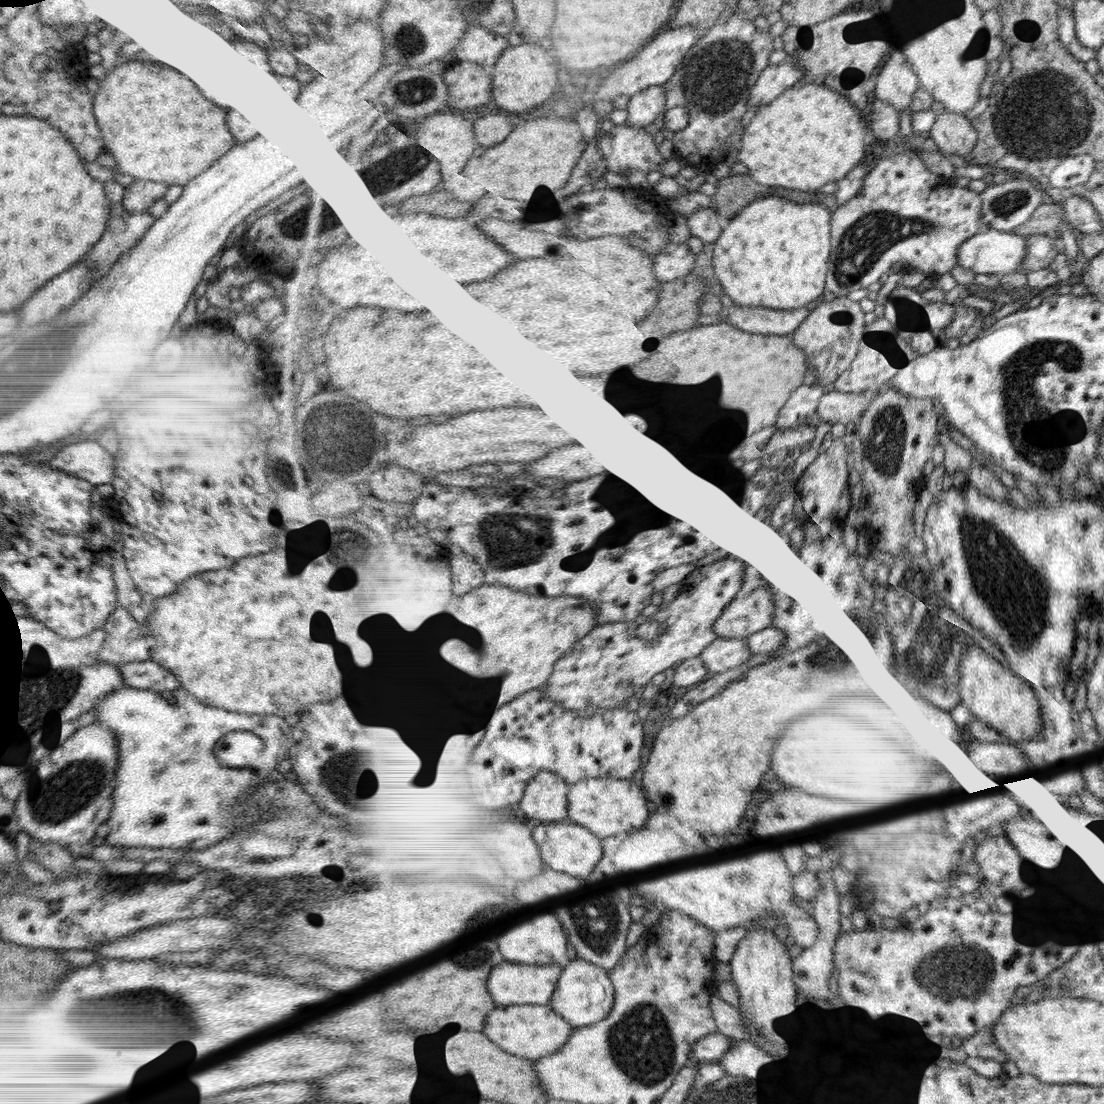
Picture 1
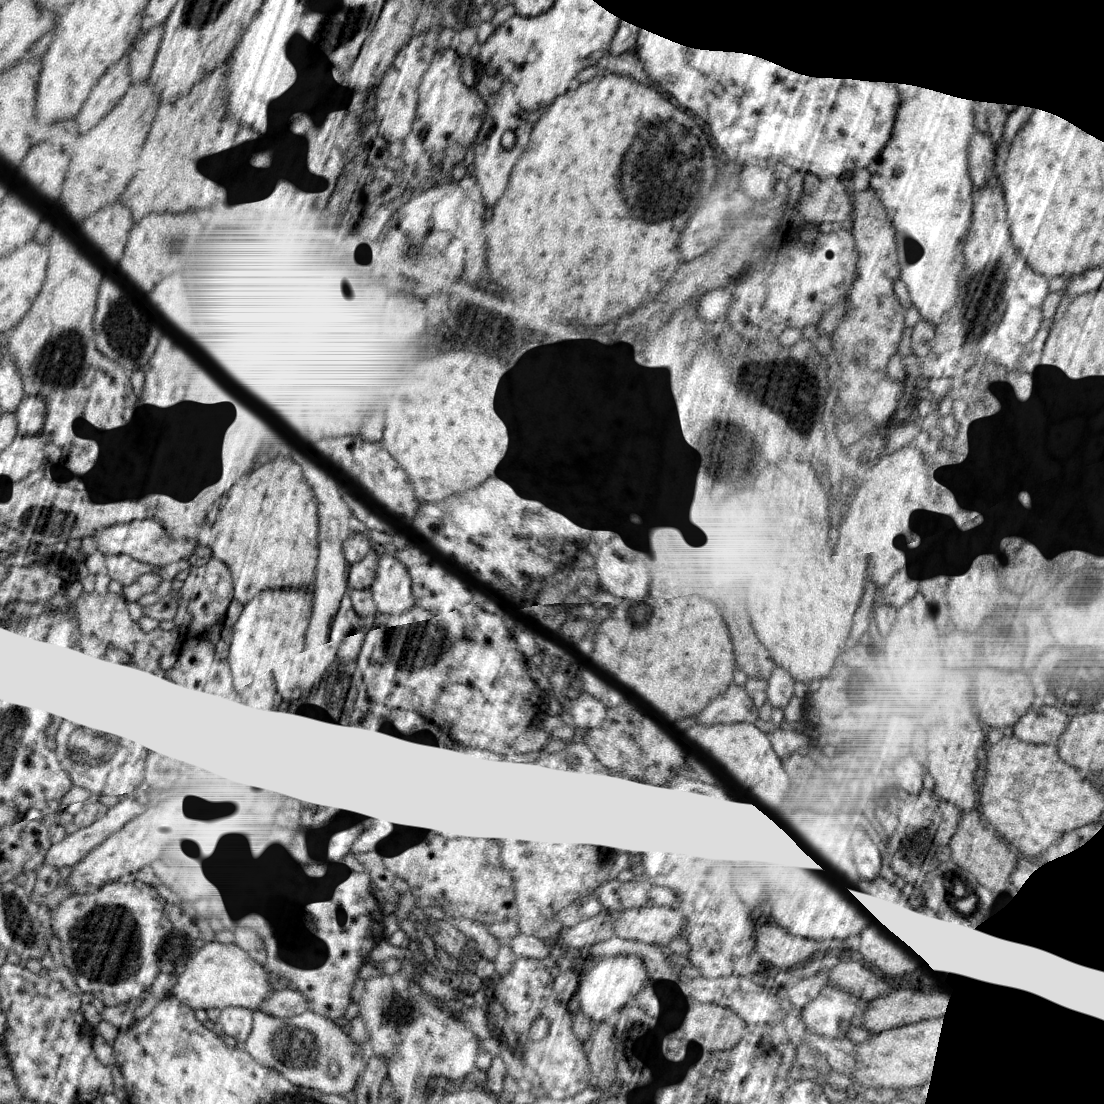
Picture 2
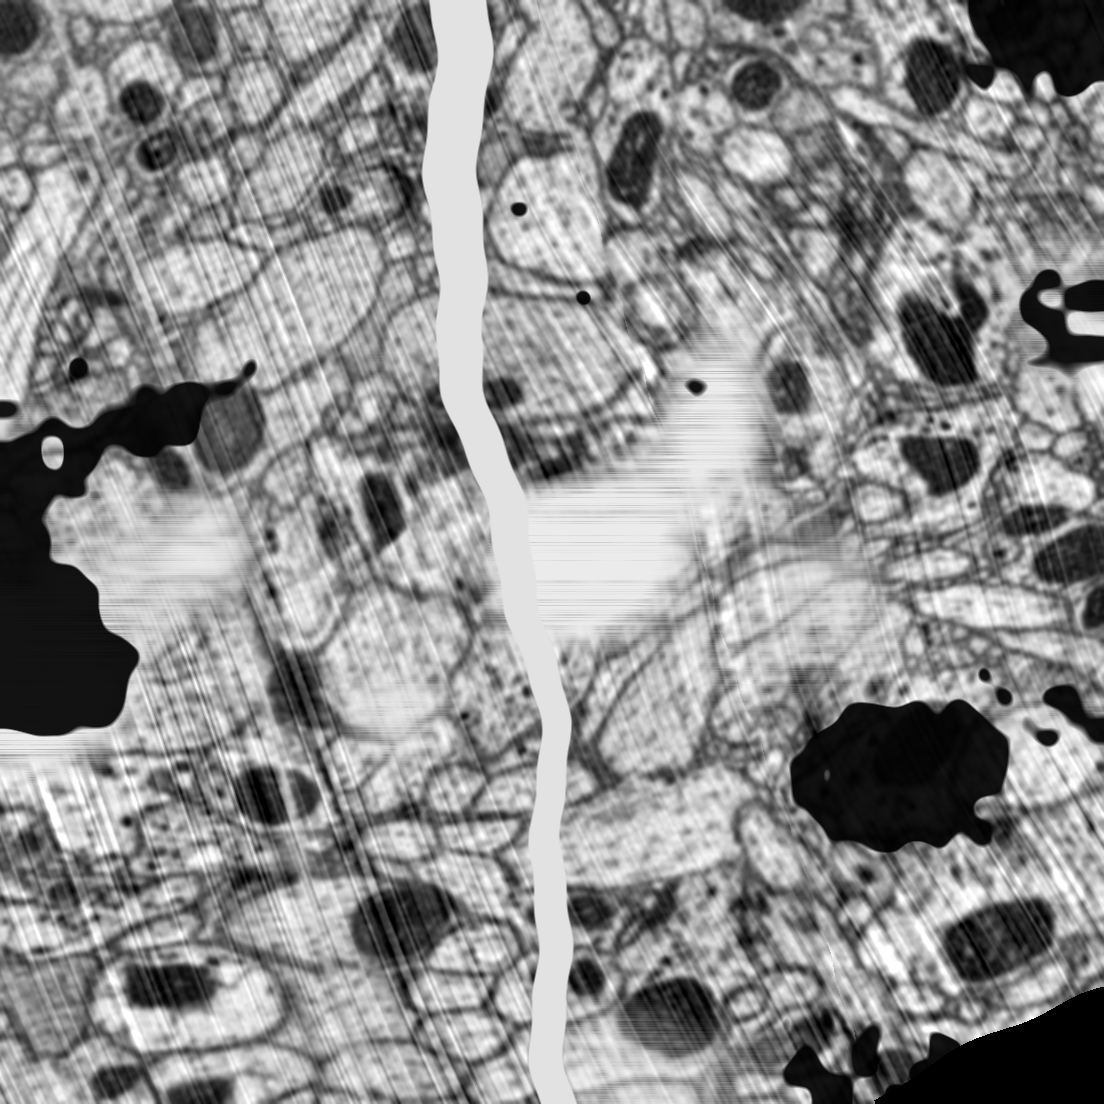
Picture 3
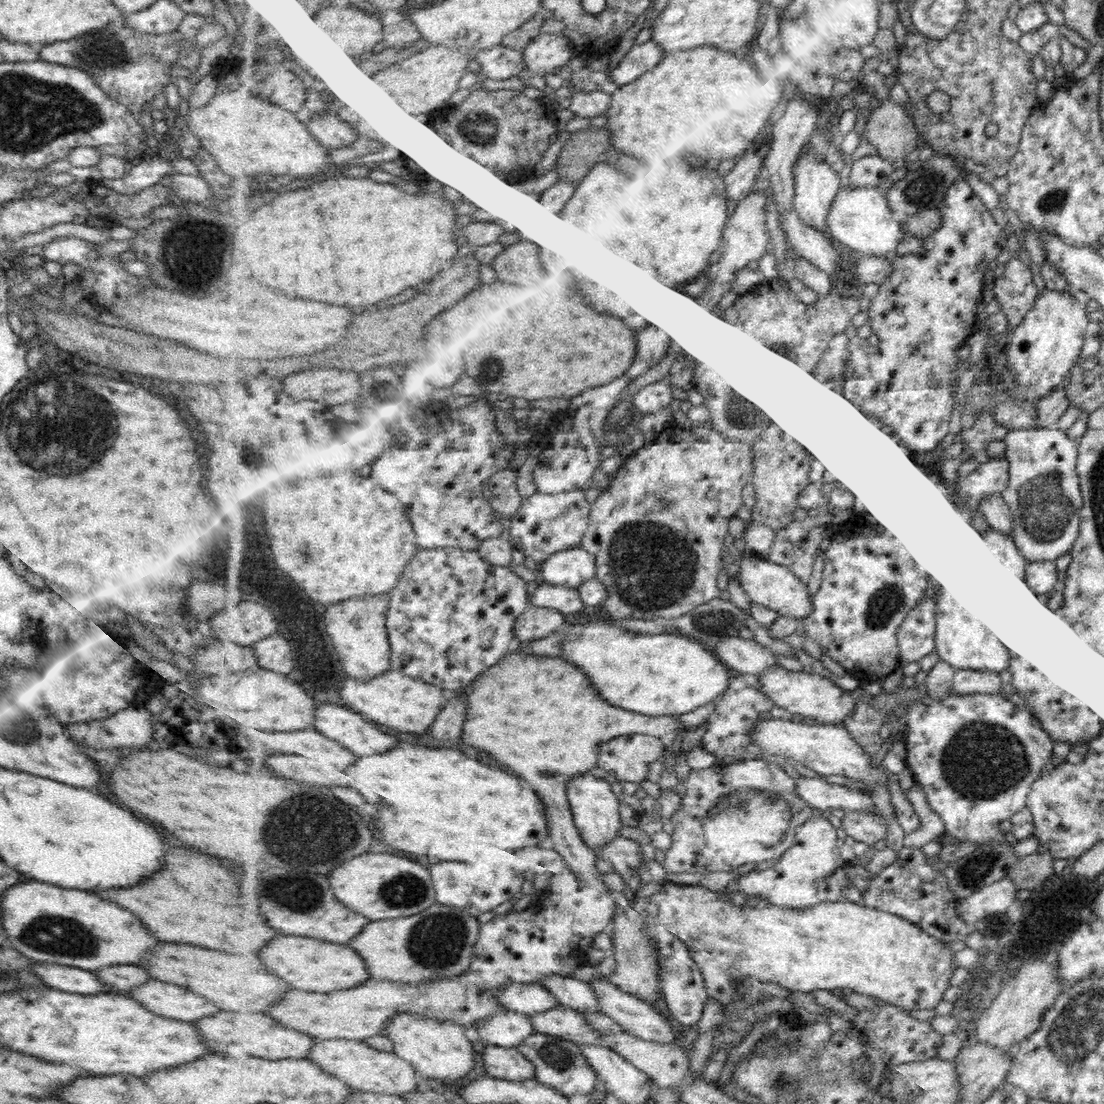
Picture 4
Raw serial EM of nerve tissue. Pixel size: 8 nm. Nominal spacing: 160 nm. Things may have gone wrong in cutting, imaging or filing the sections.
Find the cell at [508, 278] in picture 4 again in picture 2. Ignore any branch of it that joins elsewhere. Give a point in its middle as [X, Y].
[734, 706]

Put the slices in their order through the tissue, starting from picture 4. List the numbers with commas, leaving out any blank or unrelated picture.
4, 2, 3, 1

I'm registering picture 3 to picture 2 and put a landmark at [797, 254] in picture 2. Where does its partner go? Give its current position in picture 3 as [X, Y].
[55, 509]

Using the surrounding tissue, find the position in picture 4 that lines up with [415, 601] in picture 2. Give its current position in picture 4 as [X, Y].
[589, 542]

